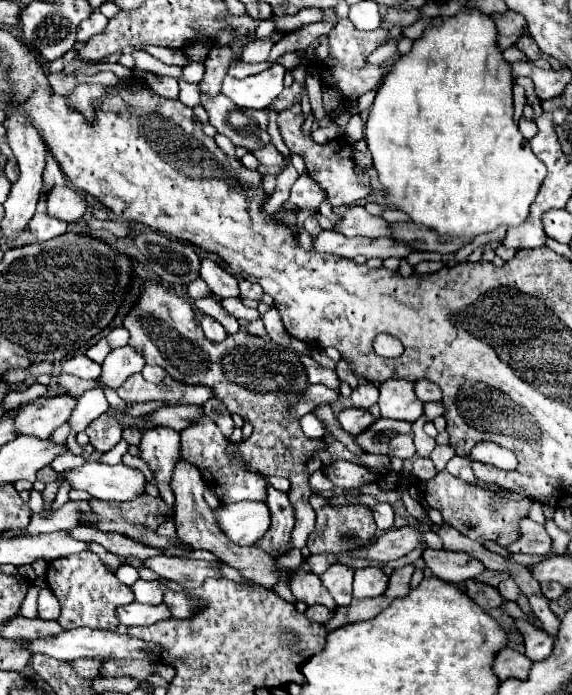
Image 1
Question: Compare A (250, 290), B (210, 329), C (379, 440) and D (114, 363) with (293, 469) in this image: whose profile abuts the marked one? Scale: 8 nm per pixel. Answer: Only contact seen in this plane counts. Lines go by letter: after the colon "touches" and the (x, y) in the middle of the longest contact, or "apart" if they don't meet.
A: apart
B: touches (210, 338)
C: apart
D: touches (138, 352)

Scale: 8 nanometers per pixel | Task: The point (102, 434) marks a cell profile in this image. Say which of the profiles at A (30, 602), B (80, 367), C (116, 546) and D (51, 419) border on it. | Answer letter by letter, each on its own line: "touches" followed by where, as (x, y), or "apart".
A: apart
B: apart
C: apart
D: apart

